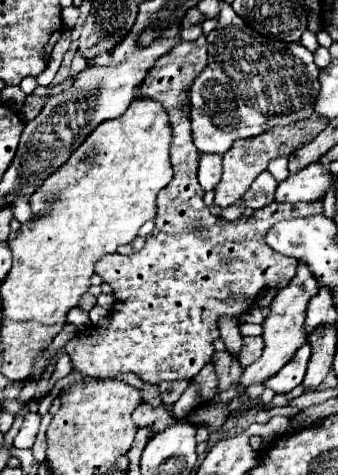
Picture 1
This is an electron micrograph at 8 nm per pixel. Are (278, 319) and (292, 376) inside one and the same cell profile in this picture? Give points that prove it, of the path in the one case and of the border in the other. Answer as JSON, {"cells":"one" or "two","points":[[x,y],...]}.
{"cells":"two","points":[[264,384],[273,374],[276,374],[283,366],[286,366],[287,362],[291,361],[291,358],[295,357],[297,350],[301,346],[308,343]]}

